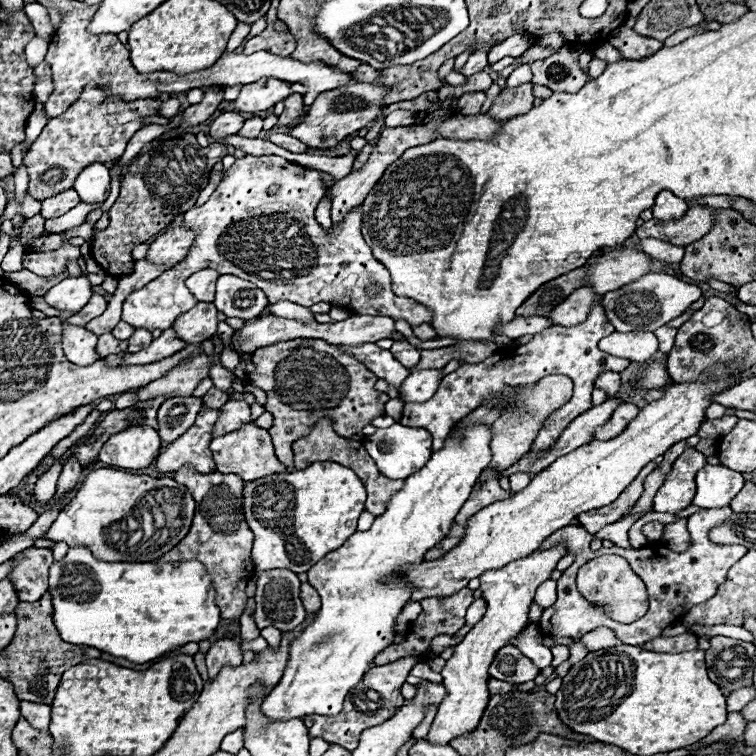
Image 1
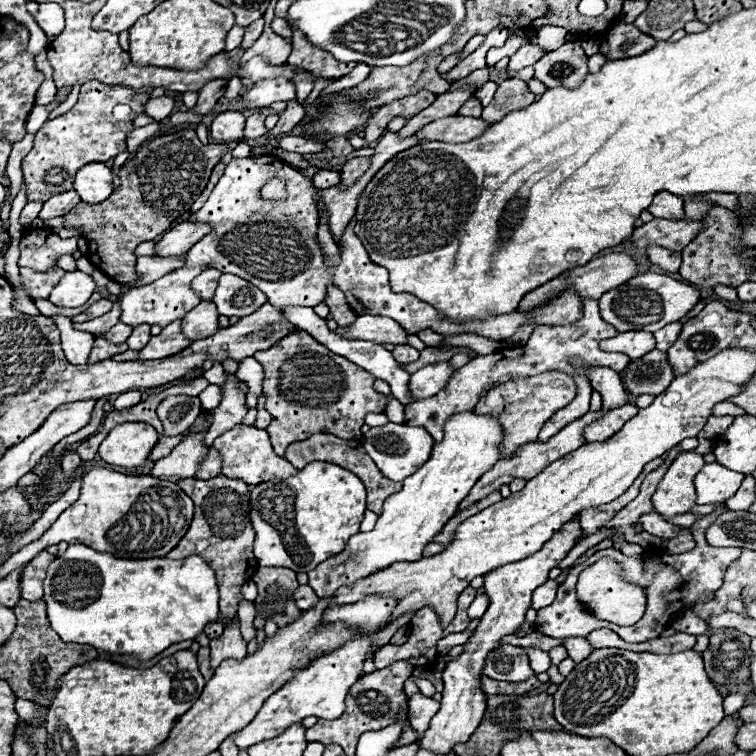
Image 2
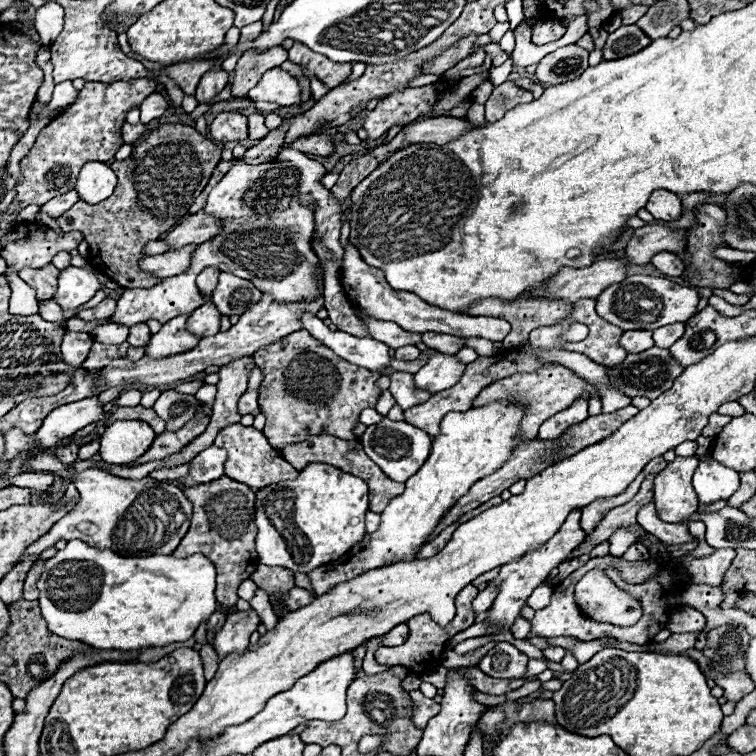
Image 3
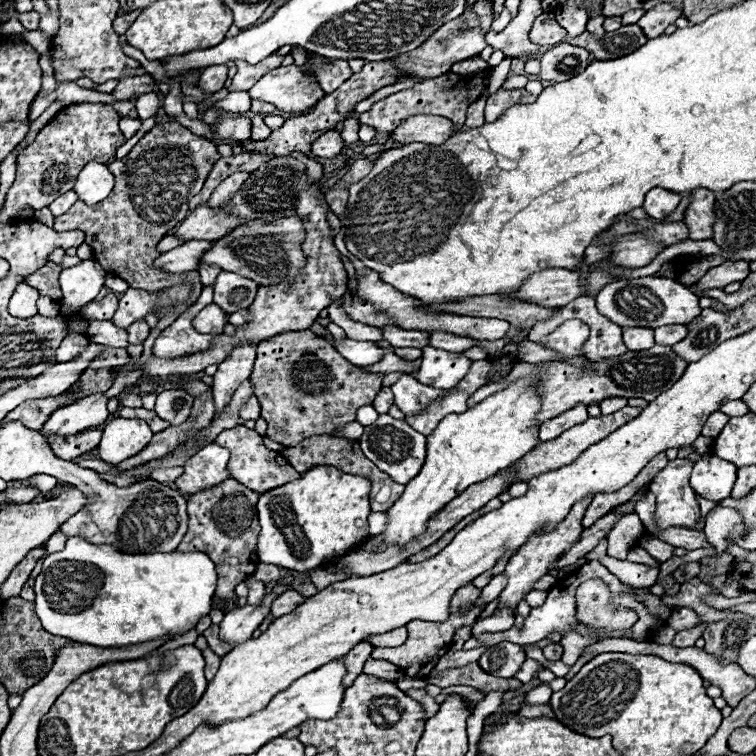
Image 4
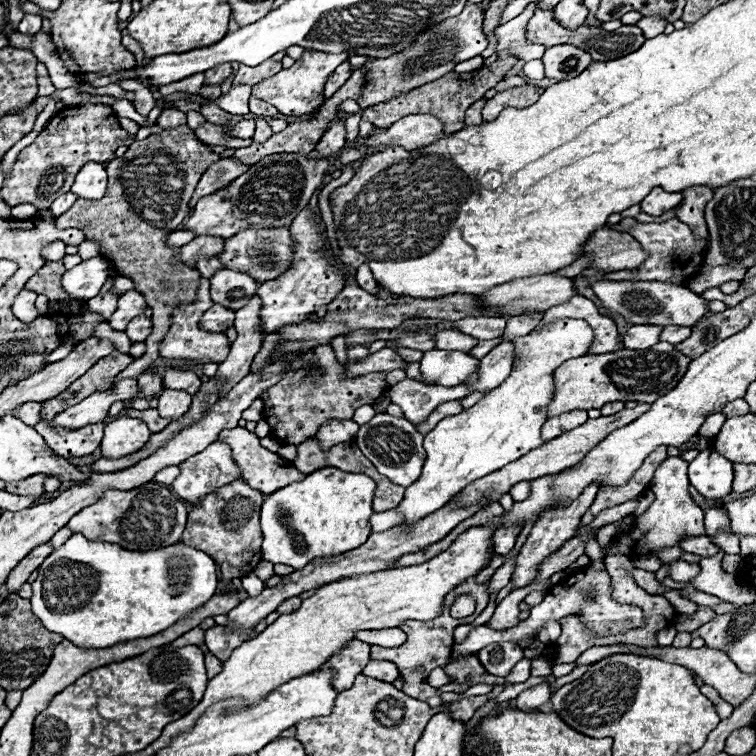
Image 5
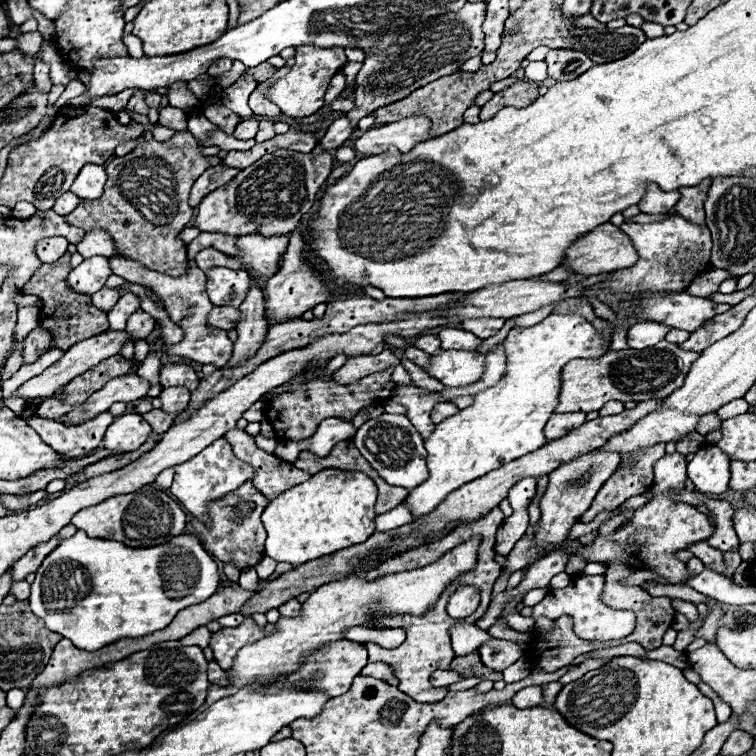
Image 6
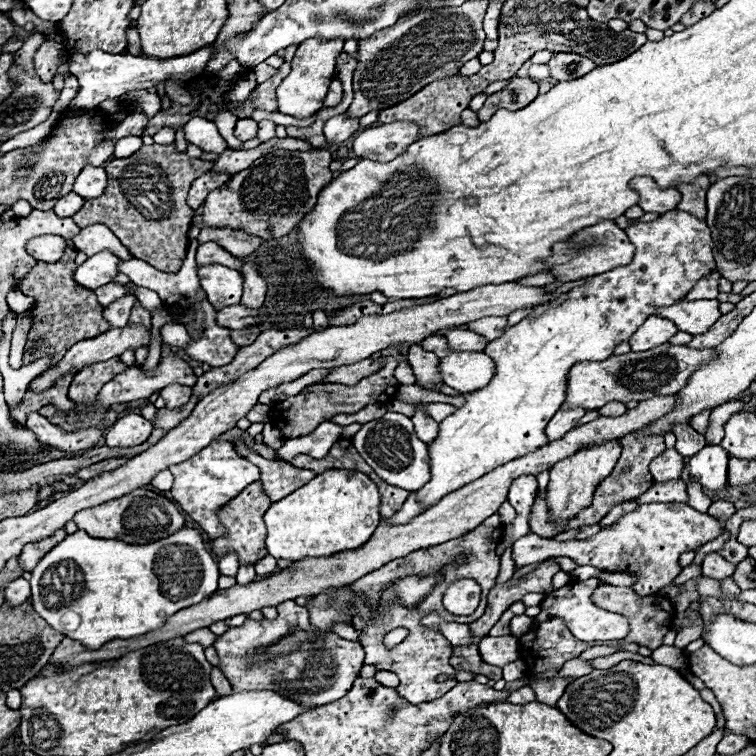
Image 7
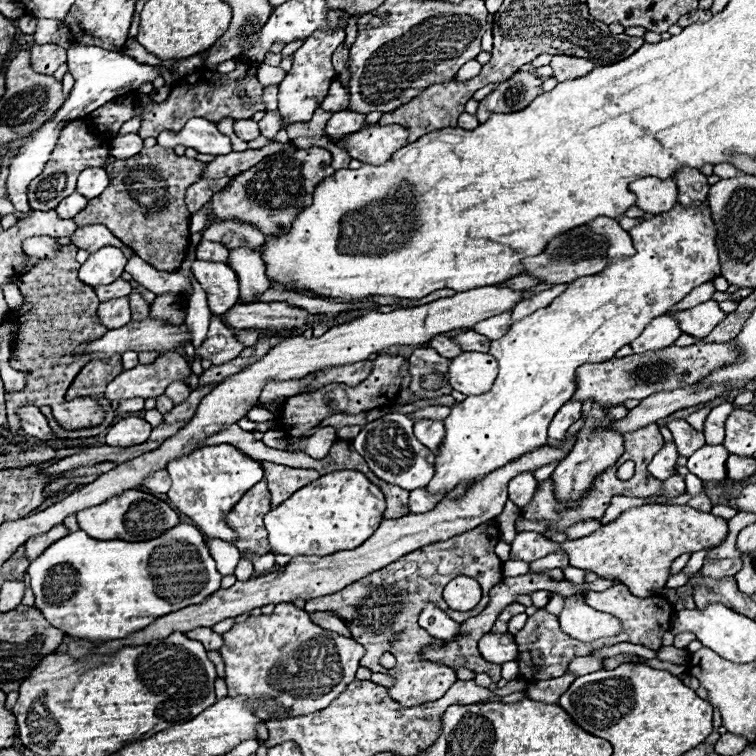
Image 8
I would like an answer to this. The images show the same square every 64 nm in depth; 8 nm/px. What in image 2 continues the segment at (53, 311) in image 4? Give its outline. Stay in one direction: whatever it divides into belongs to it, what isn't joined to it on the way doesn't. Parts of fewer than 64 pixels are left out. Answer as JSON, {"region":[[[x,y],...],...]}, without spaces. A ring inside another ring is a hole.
{"region":[[[56,314],[50,316],[54,320],[54,324],[60,328],[62,332],[62,350],[66,354],[66,360],[70,364],[86,364],[86,356],[90,354],[96,336],[90,332],[82,332],[82,330],[74,330],[72,328],[72,320],[66,316]]]}

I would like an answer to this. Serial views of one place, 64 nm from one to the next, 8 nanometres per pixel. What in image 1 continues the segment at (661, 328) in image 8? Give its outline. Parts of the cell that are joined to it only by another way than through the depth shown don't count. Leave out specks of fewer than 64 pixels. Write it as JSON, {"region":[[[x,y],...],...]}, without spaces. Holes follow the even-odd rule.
{"region":[[[612,332],[598,342],[602,352],[626,358],[630,362],[646,362],[656,356],[658,340],[652,332]]]}

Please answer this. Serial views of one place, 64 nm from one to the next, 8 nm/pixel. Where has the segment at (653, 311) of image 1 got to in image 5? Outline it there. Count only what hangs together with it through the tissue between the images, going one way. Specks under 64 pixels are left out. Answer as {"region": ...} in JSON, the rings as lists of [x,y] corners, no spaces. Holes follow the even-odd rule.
{"region":[[[592,282],[590,288],[602,300],[604,308],[620,314],[630,324],[656,324],[656,326],[684,326],[690,328],[696,320],[708,314],[708,304],[702,296],[684,286],[666,282]]]}

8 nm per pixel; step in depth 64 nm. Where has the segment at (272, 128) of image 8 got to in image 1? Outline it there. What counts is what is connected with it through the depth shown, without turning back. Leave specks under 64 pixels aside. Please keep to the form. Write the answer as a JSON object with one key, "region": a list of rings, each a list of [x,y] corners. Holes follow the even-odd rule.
{"region":[[[252,116],[252,118],[248,118],[246,122],[244,122],[244,126],[242,126],[242,130],[240,130],[240,136],[244,136],[244,138],[258,138],[260,136],[260,132],[262,132],[262,116]]]}

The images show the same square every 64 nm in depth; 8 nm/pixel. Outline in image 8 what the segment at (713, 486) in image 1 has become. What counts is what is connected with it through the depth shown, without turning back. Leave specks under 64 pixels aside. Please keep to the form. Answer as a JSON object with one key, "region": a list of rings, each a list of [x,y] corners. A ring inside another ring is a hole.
{"region":[[[704,444],[700,450],[696,450],[690,458],[686,468],[696,474],[700,480],[704,482],[722,482],[726,478],[726,460],[728,460],[730,452],[718,444],[718,446],[710,446]]]}

